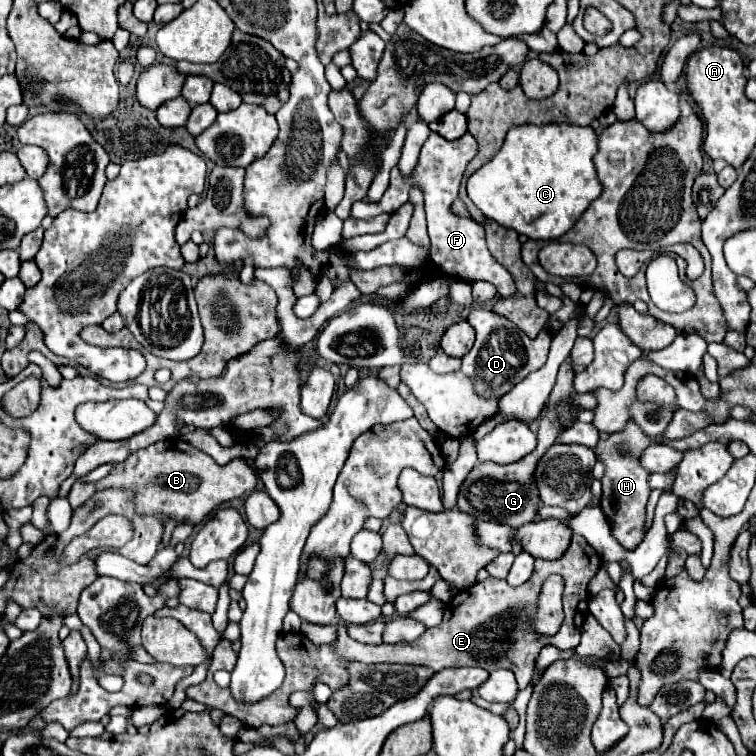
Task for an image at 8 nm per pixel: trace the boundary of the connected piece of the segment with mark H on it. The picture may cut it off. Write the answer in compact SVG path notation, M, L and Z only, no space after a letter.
M634 424L626 426L622 432L612 434L608 440L600 440L596 446L596 454L602 452L602 460L606 460L606 474L602 476L602 510L612 526L612 536L626 548L634 550L644 538L644 520L646 520L646 502L650 496L648 488L648 472L638 464L638 452L650 446L652 440L642 434L642 430Z

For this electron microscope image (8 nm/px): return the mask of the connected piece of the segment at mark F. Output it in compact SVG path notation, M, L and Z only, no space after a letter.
M432 132L422 146L418 164L412 170L412 174L402 176L398 165L394 166L390 172L390 186L388 186L386 194L382 196L382 200L378 204L354 204L350 210L350 216L358 218L358 220L372 220L374 216L378 216L382 212L392 214L402 204L408 202L408 194L410 194L412 186L418 186L424 194L428 234L430 234L430 242L432 242L432 250L430 250L432 264L438 270L442 270L442 274L448 278L460 278L466 282L470 282L470 280L472 282L476 282L476 280L492 282L498 288L498 294L502 298L510 298L516 294L516 284L514 284L510 272L498 260L494 260L494 256L486 248L484 228L480 224L476 224L472 218L458 218L450 212L450 204L458 198L462 174L464 174L468 162L474 158L476 150L478 150L478 142L472 134L464 134L462 138L450 142L450 140L444 140L440 134Z

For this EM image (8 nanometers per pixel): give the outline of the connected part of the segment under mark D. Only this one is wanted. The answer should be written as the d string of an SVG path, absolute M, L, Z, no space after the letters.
M478 304L468 314L468 324L476 330L476 342L472 350L462 358L462 372L472 380L474 390L482 398L502 398L518 382L522 382L532 370L540 370L546 364L550 348L550 332L542 330L536 338L528 338L518 326L496 312L482 310Z

